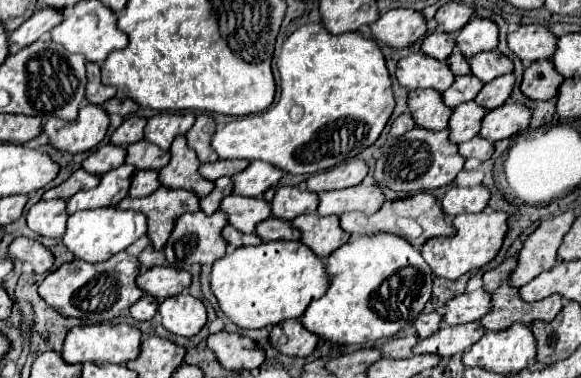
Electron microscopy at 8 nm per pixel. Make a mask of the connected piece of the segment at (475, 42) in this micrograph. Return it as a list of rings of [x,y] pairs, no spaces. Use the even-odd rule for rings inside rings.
[[[472,19],[456,35],[456,47],[470,59],[482,51],[494,51],[498,45],[498,27],[490,19]]]

